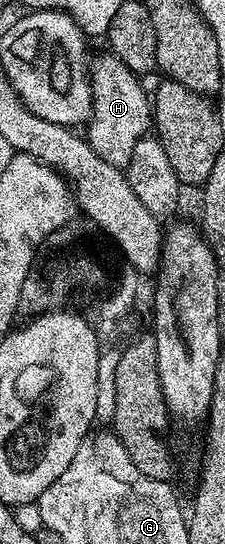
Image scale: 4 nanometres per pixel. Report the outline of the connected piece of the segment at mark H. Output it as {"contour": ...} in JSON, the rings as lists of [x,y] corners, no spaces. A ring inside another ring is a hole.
{"contour":[[[104,51],[100,57],[92,56],[89,61],[91,75],[91,119],[86,122],[87,142],[113,167],[123,169],[133,155],[133,147],[140,137],[148,136],[153,125],[153,101],[143,90],[143,81],[133,70],[114,56]]]}

